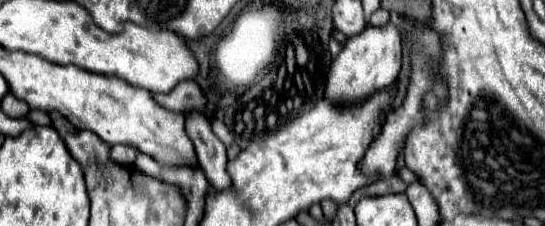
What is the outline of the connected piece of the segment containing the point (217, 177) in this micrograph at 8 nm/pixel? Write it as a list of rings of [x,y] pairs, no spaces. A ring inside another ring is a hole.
[[[187,112],[185,120],[185,130],[195,144],[199,166],[209,178],[209,184],[215,190],[231,188],[231,176],[227,174],[227,148],[213,134],[207,116],[199,112]]]

